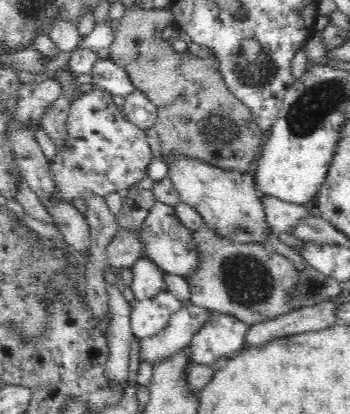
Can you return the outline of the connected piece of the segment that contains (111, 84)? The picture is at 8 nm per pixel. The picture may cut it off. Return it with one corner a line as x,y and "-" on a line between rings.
97,58
92,66
92,83
104,89
112,96
122,100
127,93
133,90
133,83
130,81
124,68
110,58

